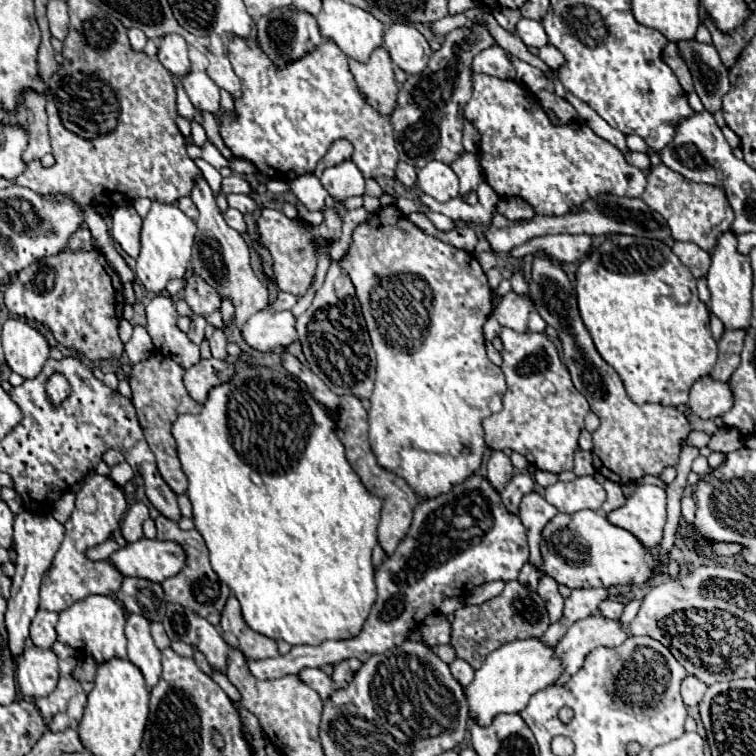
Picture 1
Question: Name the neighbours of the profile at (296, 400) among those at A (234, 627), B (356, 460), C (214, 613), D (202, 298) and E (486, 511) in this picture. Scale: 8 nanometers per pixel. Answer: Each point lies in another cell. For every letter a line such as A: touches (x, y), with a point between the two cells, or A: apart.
A: touches (246, 622)
B: touches (359, 478)
C: touches (210, 563)
D: apart
E: touches (362, 625)

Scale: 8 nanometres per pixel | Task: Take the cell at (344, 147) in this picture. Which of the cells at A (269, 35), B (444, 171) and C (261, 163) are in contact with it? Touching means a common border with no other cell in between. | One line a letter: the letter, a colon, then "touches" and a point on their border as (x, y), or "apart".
A: apart
B: apart
C: touches (330, 147)

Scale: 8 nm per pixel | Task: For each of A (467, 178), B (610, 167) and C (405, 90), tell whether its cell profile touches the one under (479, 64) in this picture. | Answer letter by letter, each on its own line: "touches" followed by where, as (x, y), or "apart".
A: apart
B: touches (494, 76)
C: touches (477, 54)

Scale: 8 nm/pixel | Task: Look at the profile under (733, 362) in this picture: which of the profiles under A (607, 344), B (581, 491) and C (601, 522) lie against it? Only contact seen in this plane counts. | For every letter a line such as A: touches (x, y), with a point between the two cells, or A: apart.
A: touches (717, 359)
B: apart
C: apart

